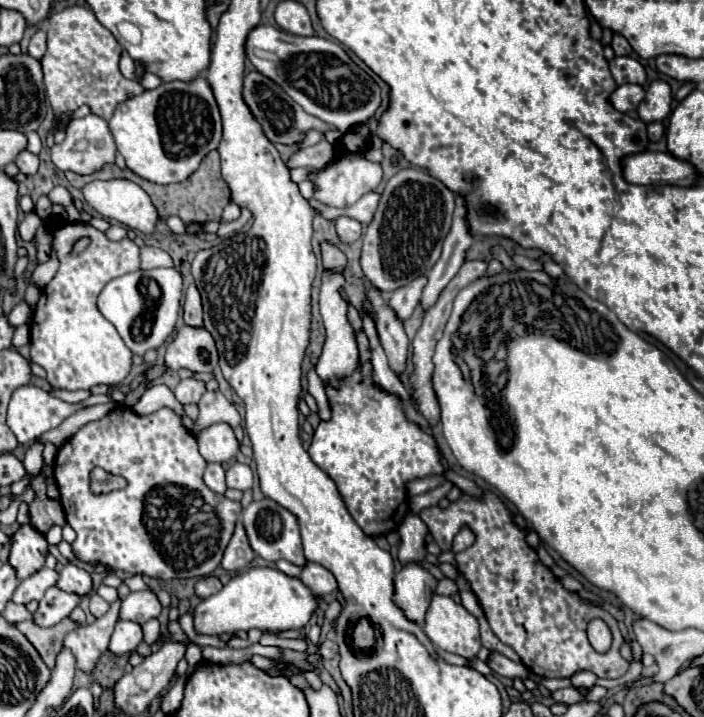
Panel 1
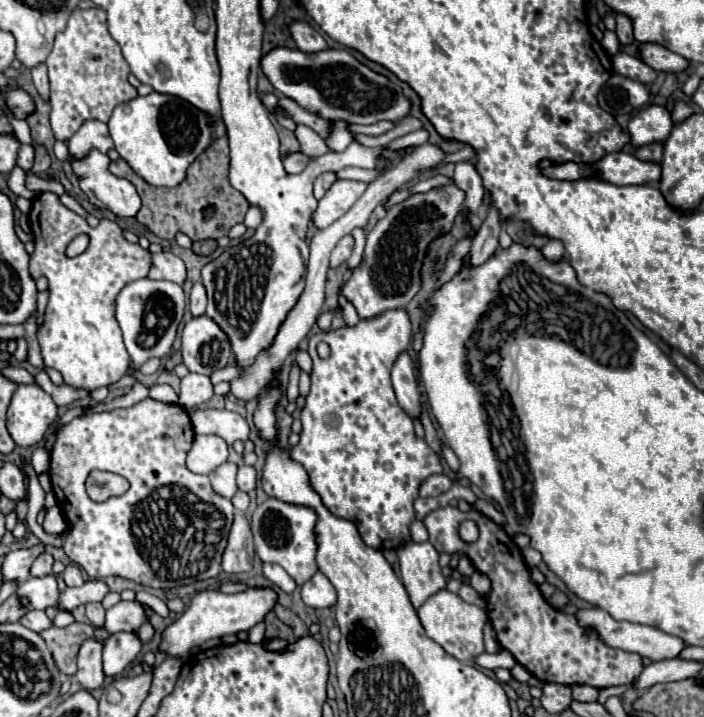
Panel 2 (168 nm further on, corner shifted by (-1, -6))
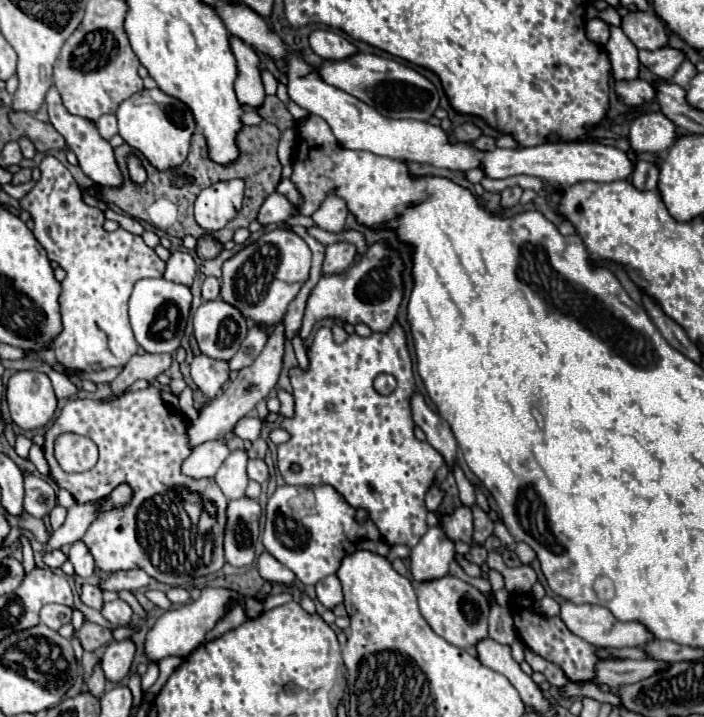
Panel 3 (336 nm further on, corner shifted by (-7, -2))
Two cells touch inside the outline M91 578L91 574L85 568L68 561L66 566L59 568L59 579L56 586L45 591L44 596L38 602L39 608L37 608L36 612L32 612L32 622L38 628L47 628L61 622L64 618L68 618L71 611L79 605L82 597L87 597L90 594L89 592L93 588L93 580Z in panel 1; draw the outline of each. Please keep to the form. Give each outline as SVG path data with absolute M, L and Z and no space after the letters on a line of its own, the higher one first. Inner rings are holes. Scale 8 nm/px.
M68 561L66 566L59 568L59 579L56 586L62 592L87 597L93 588L91 578L91 574L85 568Z
M53 586L41 597L37 611L32 612L32 622L38 628L54 626L64 618L68 618L81 600L82 596L62 592L57 586Z

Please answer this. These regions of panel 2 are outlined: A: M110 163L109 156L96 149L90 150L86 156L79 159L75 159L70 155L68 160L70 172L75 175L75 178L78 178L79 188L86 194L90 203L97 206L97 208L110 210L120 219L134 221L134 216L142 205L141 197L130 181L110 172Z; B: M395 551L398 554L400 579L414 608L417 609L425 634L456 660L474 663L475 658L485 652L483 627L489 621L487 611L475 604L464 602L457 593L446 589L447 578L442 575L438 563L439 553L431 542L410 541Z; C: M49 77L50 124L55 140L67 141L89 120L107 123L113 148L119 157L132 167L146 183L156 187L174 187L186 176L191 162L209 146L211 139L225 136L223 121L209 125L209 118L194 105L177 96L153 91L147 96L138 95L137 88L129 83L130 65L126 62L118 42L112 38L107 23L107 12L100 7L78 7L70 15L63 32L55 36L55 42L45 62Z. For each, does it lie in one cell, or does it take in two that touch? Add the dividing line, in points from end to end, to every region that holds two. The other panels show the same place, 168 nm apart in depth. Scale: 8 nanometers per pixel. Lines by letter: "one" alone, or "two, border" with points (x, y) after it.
A: one
B: two, border (445, 588), (442, 587), (432, 593), (416, 608)
C: two, border (139, 95), (120, 103), (112, 111), (107, 123)

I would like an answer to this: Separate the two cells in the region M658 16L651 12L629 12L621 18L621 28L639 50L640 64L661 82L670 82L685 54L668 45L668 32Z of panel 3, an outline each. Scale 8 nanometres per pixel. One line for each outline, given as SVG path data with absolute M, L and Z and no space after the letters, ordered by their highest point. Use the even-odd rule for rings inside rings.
M629 12L621 18L621 28L638 50L659 50L668 45L668 32L658 16L651 12Z
M666 46L659 50L639 50L640 64L646 66L648 70L656 77L661 79L661 82L670 82L676 69L685 59L685 54L679 50Z

